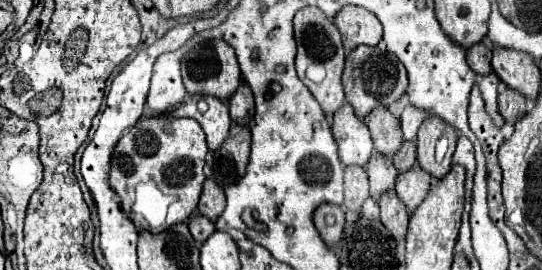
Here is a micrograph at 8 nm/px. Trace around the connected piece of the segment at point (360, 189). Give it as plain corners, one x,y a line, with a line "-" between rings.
346,167
344,175
344,205
348,211
360,213
364,201
370,197
368,193
368,175
362,167

